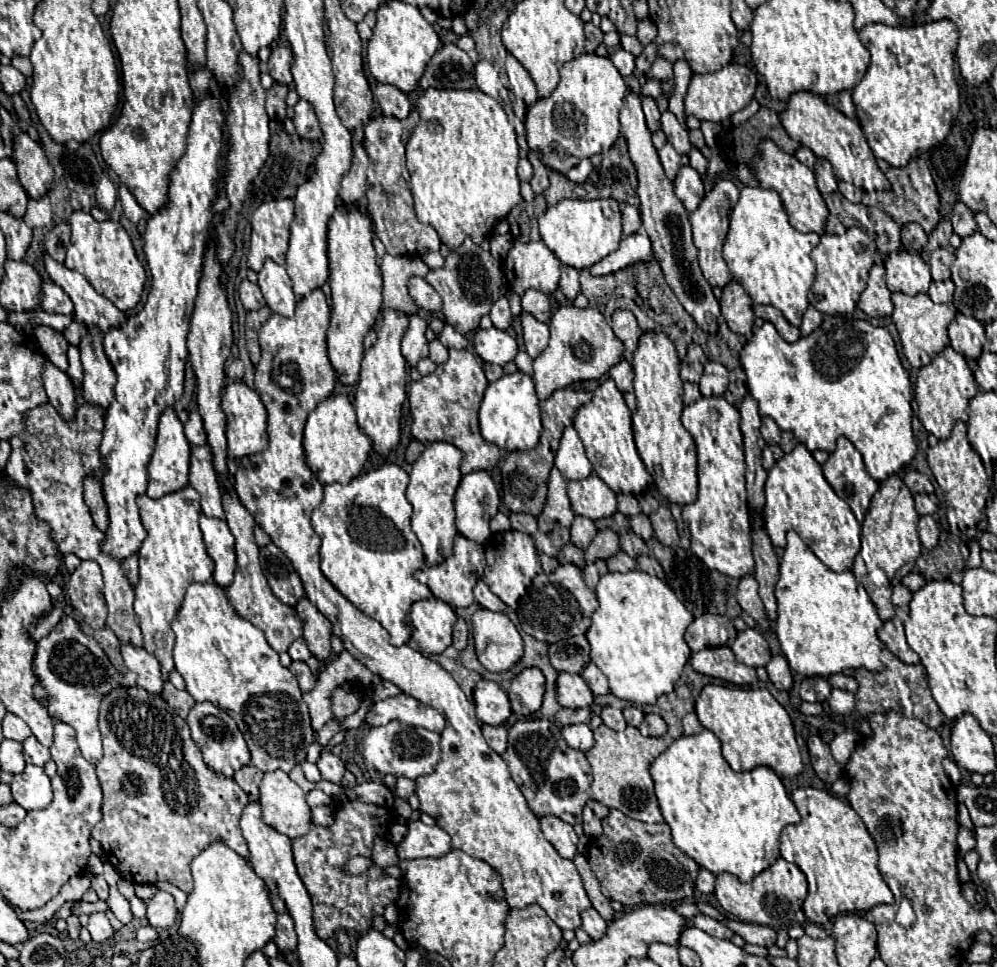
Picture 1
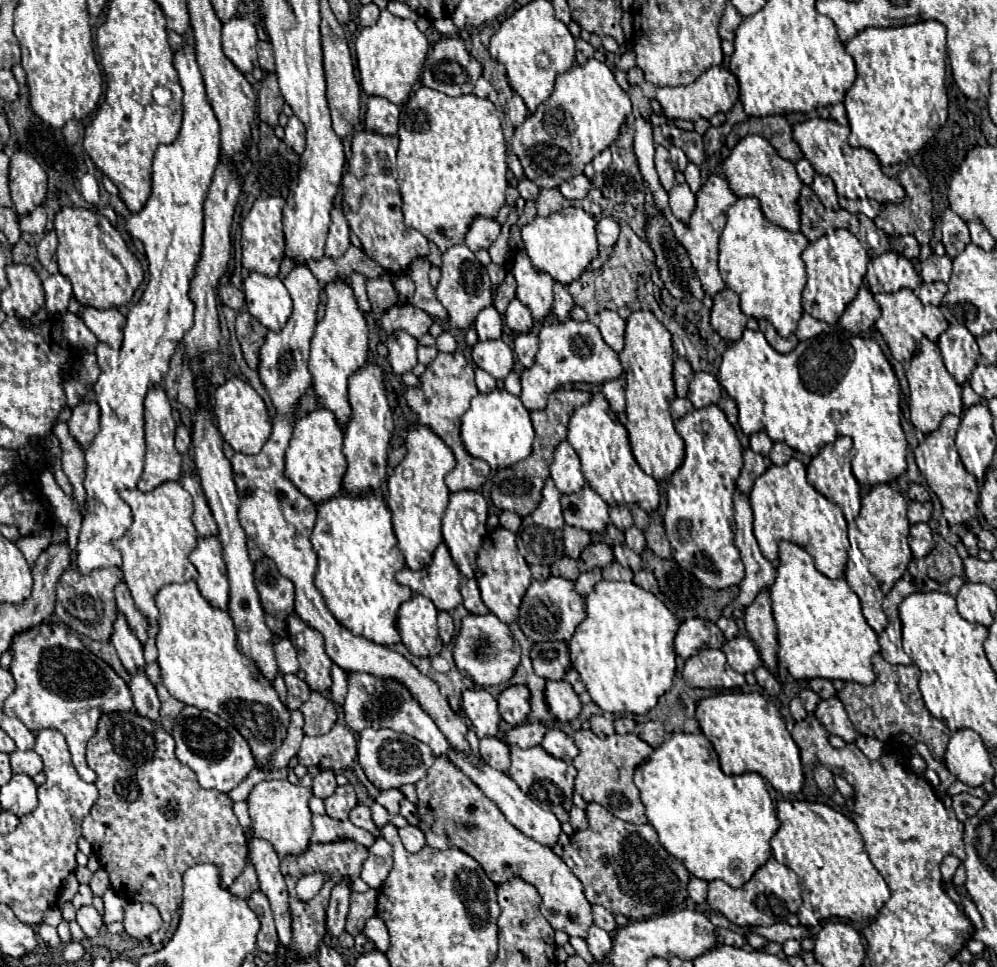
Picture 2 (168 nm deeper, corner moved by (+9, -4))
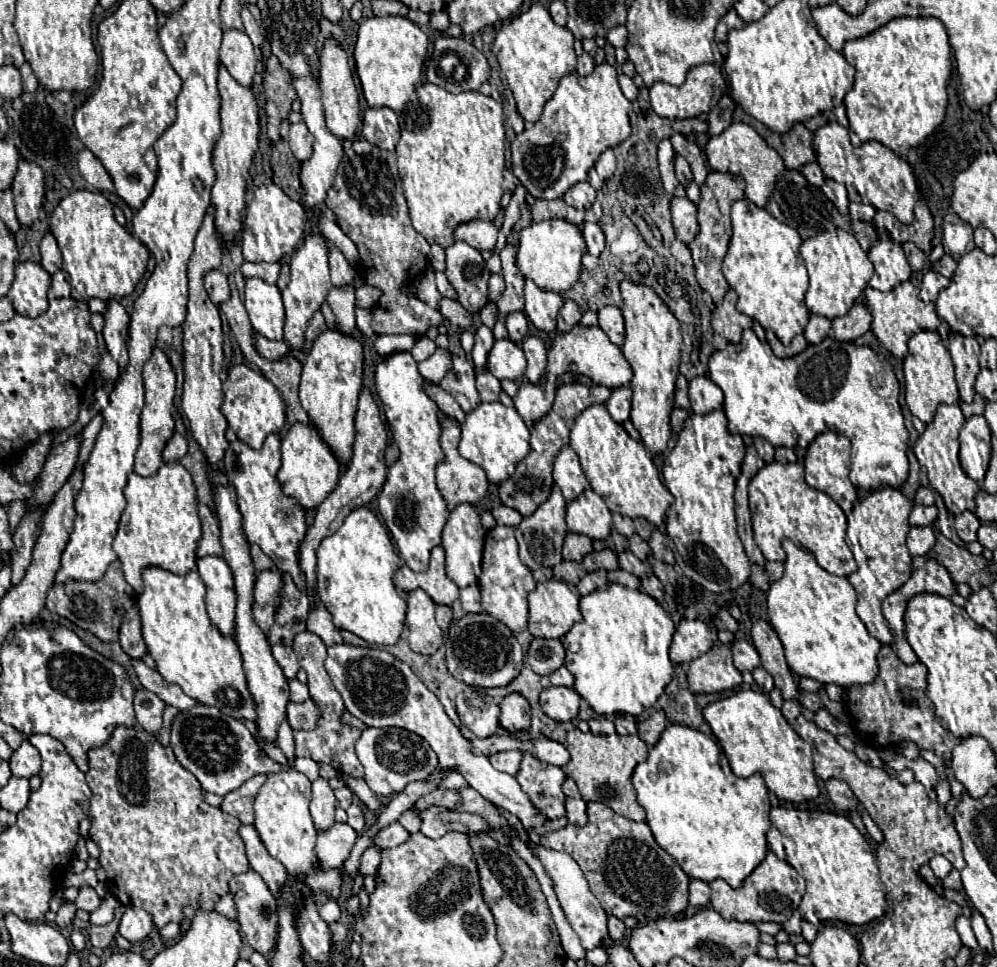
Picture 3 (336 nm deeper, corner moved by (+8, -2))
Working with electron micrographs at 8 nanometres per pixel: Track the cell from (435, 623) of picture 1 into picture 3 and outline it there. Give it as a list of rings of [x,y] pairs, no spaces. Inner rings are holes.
[[[423,589],[407,595],[405,635],[411,649],[421,655],[435,653],[443,643],[443,633],[435,623],[435,603]]]

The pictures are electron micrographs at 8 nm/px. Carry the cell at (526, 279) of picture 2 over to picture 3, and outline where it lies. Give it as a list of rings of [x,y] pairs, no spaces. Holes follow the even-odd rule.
[[[531,279],[525,281],[525,313],[539,331],[551,333],[555,329],[555,317],[561,307],[563,297],[559,293],[545,291]]]

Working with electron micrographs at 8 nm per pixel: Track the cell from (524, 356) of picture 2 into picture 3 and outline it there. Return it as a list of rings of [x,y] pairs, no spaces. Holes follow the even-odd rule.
[[[525,337],[521,343],[521,349],[525,351],[527,357],[527,371],[525,377],[531,383],[539,383],[545,375],[545,363],[547,363],[547,349],[545,343],[539,337]]]

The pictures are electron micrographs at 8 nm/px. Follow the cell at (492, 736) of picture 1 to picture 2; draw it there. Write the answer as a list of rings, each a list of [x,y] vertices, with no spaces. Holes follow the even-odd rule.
[[[498,737],[480,739],[480,755],[488,765],[492,765],[498,771],[508,771],[510,767],[510,747]]]

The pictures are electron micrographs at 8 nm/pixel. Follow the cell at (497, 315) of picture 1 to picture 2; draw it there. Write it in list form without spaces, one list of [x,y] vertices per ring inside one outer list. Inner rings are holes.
[[[486,307],[478,313],[474,321],[474,329],[478,333],[478,341],[488,341],[488,339],[500,339],[502,335],[502,319],[494,307]]]

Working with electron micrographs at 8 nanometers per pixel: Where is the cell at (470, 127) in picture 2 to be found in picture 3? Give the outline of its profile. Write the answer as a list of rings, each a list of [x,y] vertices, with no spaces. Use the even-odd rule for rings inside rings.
[[[425,83],[417,87],[417,103],[407,103],[399,113],[401,139],[397,143],[397,165],[403,185],[403,195],[409,205],[413,229],[421,233],[429,243],[451,247],[455,243],[453,233],[461,223],[473,219],[495,219],[503,197],[503,173],[505,171],[505,127],[503,109],[493,97],[477,91],[449,93],[437,85]]]

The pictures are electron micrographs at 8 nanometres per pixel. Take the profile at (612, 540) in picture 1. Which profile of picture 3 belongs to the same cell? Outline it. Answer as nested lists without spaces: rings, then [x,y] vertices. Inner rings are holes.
[[[603,549],[603,551],[593,551],[593,553],[585,555],[583,567],[585,567],[585,571],[597,571],[597,569],[611,571],[611,569],[619,569],[619,561],[611,549]]]

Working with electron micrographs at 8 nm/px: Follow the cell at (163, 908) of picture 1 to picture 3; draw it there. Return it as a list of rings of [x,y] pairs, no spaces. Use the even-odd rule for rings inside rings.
[[[131,905],[125,909],[119,923],[119,933],[131,943],[145,939],[153,929],[155,929],[153,915],[149,915],[141,907],[131,907]]]

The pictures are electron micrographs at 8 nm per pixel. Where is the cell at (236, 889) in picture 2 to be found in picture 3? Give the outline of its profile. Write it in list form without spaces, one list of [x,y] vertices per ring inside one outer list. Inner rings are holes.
[[[231,893],[223,895],[223,897],[215,903],[215,911],[223,913],[223,915],[225,915],[225,917],[229,917],[229,919],[235,919],[235,917],[237,917],[237,907],[235,907],[233,895],[231,895]]]

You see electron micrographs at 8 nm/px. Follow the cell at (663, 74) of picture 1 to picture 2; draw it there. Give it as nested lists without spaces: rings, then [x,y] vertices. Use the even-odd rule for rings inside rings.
[[[670,147],[670,163],[674,165],[674,169],[684,171],[686,165],[688,165],[688,159],[686,159],[686,155],[684,155],[682,149],[678,149],[678,147]]]

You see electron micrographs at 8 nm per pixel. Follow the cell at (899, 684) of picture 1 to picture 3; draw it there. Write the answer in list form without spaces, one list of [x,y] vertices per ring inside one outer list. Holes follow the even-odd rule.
[[[883,645],[879,655],[879,673],[869,685],[851,685],[847,689],[847,709],[855,731],[861,739],[877,747],[895,747],[901,741],[915,741],[919,747],[933,751],[935,755],[949,759],[951,749],[957,745],[957,739],[947,731],[935,717],[935,707],[925,695],[927,687],[927,667],[923,663],[905,665],[897,659],[889,645]]]

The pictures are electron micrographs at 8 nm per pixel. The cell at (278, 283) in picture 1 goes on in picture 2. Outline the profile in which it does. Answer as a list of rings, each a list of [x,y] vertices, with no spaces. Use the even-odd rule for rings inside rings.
[[[250,273],[244,279],[244,295],[248,313],[268,331],[280,331],[286,325],[292,313],[292,299],[278,277]]]

